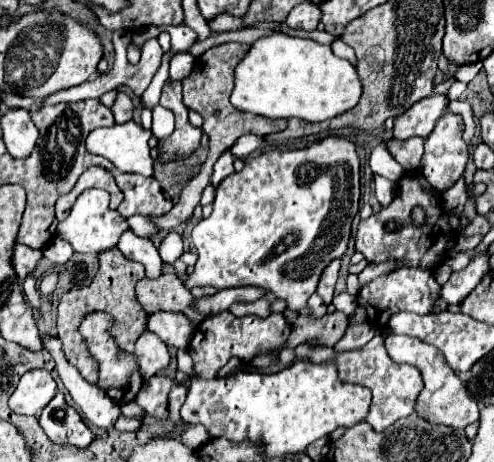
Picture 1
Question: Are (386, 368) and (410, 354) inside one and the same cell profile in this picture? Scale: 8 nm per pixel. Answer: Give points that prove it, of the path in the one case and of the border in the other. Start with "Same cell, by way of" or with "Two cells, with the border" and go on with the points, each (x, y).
Two cells, with the border (387, 333), (385, 348), (388, 355), (395, 362), (416, 366), (423, 377), (424, 386), (415, 402), (414, 413)

